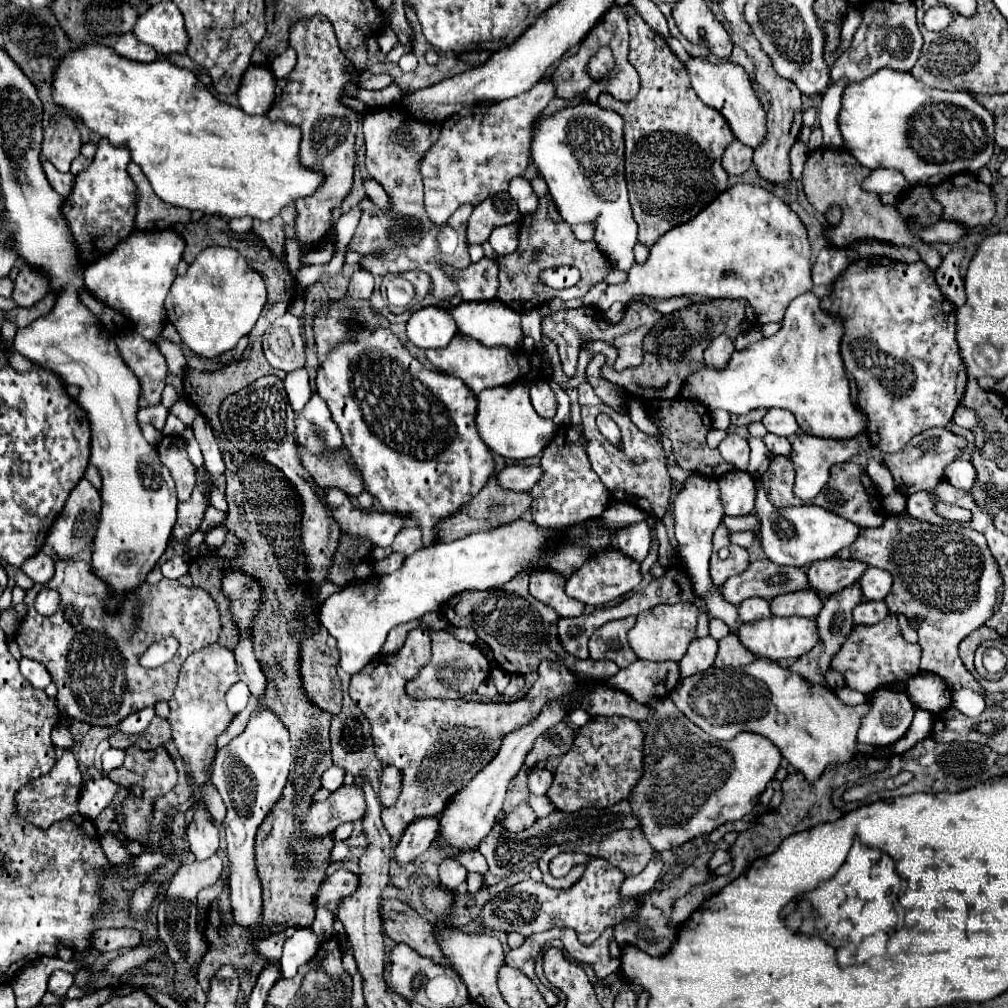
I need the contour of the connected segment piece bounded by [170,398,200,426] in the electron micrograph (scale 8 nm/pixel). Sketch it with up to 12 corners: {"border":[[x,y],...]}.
{"border":[[186,398],[170,408],[170,414],[192,426],[200,412]]}

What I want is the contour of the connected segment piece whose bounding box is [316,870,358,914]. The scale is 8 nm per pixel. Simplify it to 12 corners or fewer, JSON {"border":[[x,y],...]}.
{"border":[[350,870],[332,872],[316,894],[316,904],[330,908],[352,894],[358,876]]}

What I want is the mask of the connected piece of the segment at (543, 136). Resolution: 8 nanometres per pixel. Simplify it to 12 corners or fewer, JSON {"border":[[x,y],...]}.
{"border":[[596,104],[538,120],[532,160],[564,222],[628,272],[638,242],[624,120]]}

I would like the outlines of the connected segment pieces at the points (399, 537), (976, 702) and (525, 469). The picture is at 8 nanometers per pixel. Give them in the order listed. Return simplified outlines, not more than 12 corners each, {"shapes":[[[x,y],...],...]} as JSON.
{"shapes":[[[416,526],[400,530],[392,542],[392,552],[410,556],[422,548]],[[962,688],[952,694],[952,706],[966,716],[978,716],[986,702]],[[508,466],[498,482],[506,490],[530,492],[540,466]]]}

